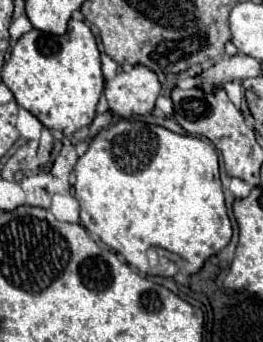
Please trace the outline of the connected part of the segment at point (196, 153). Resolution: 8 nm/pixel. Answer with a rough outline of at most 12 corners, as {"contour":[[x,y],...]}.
{"contour":[[122,118],[74,172],[92,240],[200,271],[232,224],[208,140]]}

